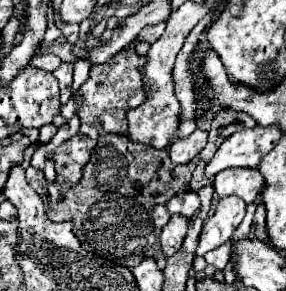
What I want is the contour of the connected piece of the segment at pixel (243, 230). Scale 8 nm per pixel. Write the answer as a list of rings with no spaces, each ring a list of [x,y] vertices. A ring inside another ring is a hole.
[[[254,202],[254,204],[250,204],[250,206],[248,206],[248,212],[246,212],[246,216],[244,216],[242,224],[240,224],[240,226],[238,226],[238,230],[234,232],[234,240],[238,240],[238,238],[246,238],[246,236],[250,234],[250,226],[252,226],[252,218],[254,218],[256,206],[258,206],[258,202]]]

